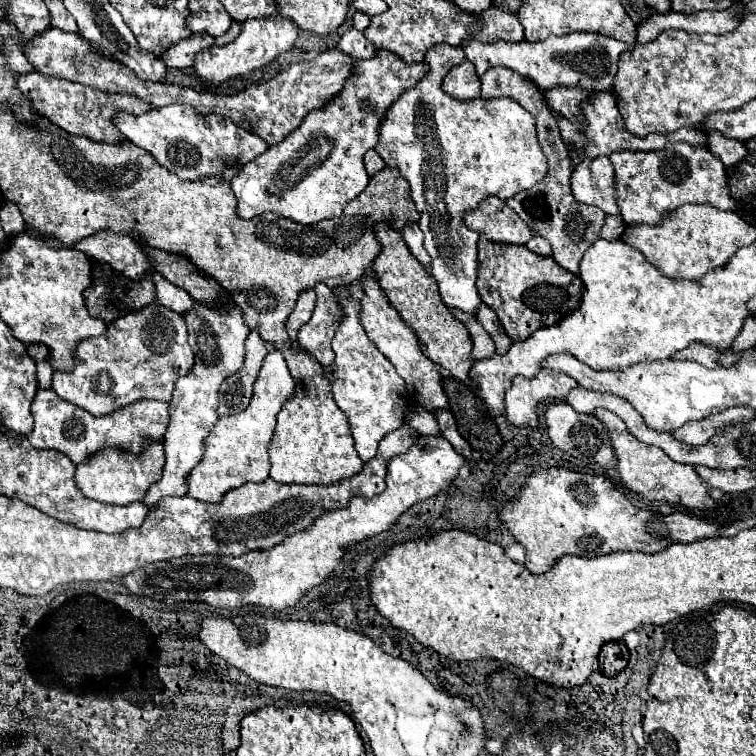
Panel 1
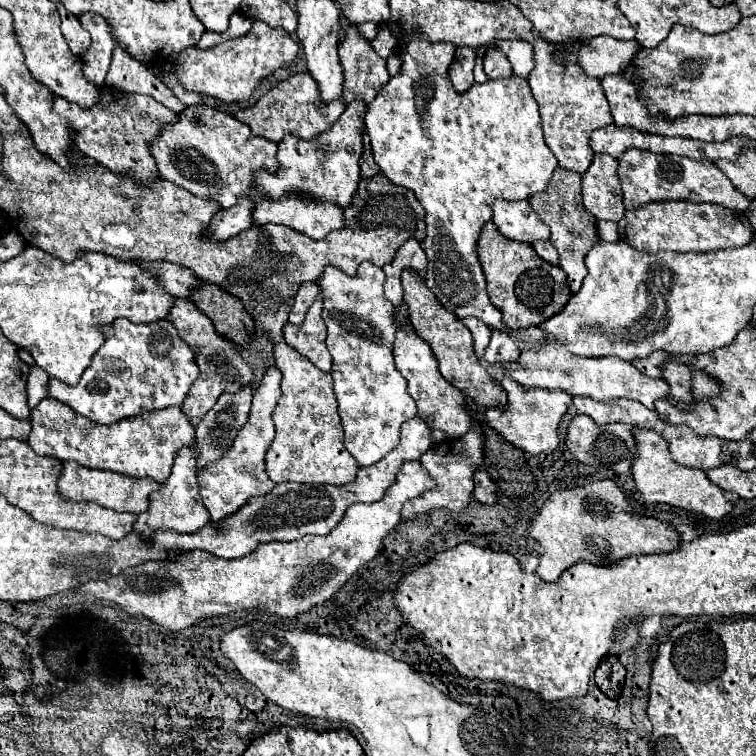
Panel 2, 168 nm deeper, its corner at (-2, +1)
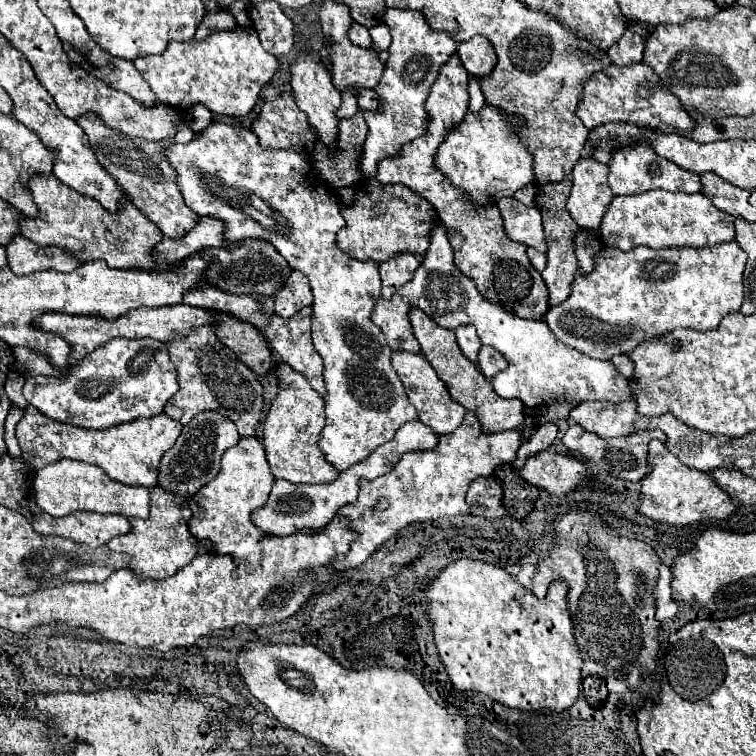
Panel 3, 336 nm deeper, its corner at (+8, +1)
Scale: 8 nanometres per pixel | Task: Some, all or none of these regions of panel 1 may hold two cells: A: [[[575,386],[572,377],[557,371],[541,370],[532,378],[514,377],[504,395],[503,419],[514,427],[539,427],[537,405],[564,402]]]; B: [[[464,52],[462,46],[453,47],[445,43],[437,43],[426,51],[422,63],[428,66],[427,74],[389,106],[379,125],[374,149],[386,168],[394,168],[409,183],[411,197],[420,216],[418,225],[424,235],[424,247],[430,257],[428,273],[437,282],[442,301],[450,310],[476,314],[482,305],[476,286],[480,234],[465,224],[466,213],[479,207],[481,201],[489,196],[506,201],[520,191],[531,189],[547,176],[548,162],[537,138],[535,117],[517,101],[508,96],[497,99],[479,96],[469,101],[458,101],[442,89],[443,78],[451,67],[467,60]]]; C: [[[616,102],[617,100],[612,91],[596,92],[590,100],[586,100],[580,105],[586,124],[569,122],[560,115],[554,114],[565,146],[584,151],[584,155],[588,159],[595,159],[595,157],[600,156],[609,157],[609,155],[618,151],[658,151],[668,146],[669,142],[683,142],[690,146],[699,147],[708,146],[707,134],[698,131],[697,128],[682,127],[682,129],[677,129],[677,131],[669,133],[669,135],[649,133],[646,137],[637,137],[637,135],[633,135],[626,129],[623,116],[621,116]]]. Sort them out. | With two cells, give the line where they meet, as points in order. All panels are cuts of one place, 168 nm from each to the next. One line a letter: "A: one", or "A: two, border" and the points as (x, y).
A: one
B: one
C: one

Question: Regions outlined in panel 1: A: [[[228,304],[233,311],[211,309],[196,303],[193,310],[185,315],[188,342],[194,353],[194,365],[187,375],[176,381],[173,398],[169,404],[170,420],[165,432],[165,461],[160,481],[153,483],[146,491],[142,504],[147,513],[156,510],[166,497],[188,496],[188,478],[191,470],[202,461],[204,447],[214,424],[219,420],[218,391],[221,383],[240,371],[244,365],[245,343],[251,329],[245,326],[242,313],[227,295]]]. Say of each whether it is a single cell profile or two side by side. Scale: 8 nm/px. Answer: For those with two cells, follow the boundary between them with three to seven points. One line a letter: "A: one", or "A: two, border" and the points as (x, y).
A: one

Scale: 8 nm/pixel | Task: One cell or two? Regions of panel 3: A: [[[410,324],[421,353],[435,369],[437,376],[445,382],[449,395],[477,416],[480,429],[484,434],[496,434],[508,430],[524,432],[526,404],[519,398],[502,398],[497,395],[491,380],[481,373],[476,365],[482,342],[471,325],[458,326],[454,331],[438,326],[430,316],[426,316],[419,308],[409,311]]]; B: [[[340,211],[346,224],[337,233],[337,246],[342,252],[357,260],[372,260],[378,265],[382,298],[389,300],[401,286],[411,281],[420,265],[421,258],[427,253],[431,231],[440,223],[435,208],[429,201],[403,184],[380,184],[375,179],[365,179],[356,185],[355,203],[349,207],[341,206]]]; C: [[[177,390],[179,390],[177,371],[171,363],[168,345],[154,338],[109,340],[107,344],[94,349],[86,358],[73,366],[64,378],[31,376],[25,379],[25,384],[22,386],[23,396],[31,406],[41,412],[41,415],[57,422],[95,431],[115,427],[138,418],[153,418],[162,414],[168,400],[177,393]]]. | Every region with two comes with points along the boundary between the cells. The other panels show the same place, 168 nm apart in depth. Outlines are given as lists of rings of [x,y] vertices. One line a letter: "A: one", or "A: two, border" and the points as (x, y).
A: two, border (454, 331), (458, 348), (475, 364)
B: two, border (420, 258), (409, 251), (405, 251), (384, 259), (377, 264)
C: one

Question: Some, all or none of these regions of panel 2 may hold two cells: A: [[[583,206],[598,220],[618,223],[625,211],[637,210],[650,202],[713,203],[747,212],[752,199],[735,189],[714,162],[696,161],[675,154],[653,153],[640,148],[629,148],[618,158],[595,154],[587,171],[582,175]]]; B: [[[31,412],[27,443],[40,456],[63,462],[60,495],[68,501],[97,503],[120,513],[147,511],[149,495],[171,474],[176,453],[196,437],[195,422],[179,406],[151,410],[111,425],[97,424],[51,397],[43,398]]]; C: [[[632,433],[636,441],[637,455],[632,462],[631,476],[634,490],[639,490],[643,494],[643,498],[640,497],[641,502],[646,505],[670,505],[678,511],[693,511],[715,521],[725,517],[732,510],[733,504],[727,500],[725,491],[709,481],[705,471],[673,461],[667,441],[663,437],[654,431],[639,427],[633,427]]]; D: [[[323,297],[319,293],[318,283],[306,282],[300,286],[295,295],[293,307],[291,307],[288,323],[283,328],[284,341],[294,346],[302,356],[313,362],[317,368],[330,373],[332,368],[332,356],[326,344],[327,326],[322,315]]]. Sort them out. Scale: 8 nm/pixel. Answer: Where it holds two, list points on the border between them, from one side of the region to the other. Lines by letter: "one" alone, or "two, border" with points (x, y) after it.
A: two, border (616, 159), (622, 202), (626, 210)
B: two, border (63, 462), (76, 461), (87, 467), (108, 469), (135, 477), (148, 476), (160, 482)
C: one
D: two, border (318, 292), (302, 322), (298, 325), (288, 323)

